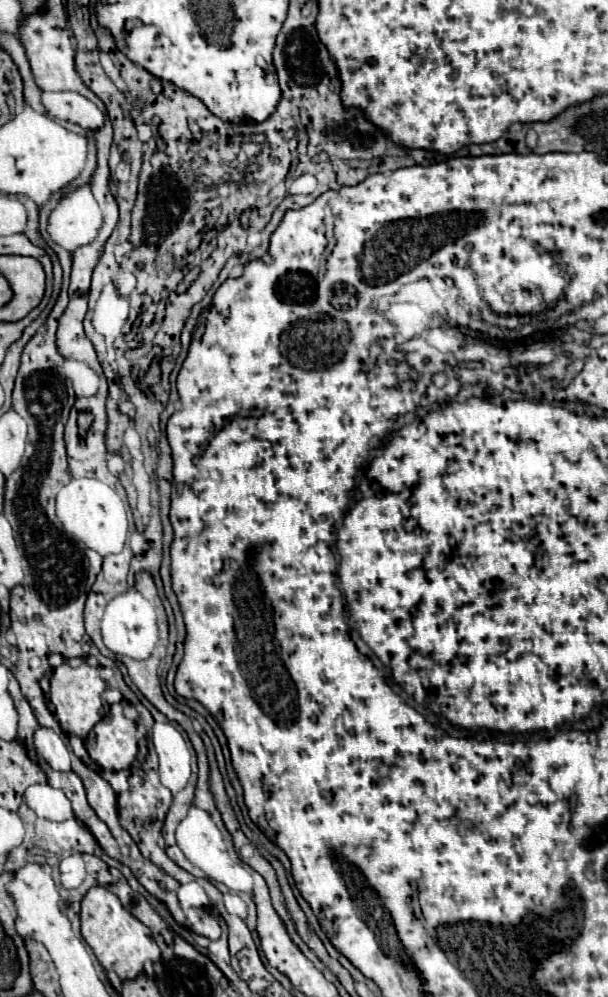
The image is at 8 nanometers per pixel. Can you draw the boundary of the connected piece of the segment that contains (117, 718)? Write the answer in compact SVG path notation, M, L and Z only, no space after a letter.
M111 704L109 714L93 726L85 738L89 756L103 770L125 770L137 756L135 722L123 716L121 704Z

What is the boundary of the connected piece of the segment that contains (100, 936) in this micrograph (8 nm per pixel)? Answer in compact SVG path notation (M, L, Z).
M93 886L81 900L81 934L99 964L105 970L117 972L121 980L133 980L139 972L143 972L145 962L157 962L161 958L159 946L151 938L149 928L127 912L121 900L103 886Z

